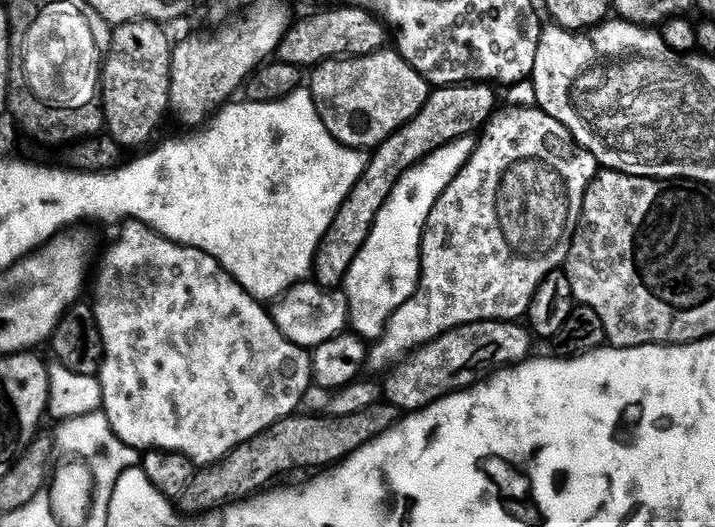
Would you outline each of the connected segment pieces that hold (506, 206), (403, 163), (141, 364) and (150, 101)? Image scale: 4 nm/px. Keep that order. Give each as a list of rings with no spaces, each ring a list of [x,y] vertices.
[[[591,156],[586,160],[586,168],[570,168],[570,170],[518,170],[510,178],[498,178],[500,172],[490,172],[486,178],[484,174],[488,170],[480,170],[476,178],[470,180],[470,166],[464,166],[464,169],[450,182],[450,186],[438,198],[434,210],[430,210],[430,218],[424,227],[424,236],[420,239],[418,255],[420,255],[420,268],[418,264],[418,287],[413,291],[409,300],[406,301],[388,320],[388,325],[384,327],[384,332],[380,339],[375,341],[368,350],[367,371],[380,372],[384,374],[389,371],[390,366],[395,365],[402,360],[408,353],[425,345],[430,340],[437,340],[443,332],[449,332],[451,328],[457,328],[463,324],[482,322],[483,320],[507,320],[509,322],[519,321],[527,317],[532,299],[535,297],[539,286],[547,278],[549,271],[557,267],[556,264],[556,246],[559,240],[564,240],[568,236],[568,223],[572,220],[572,204],[576,204],[587,193],[588,185],[596,179],[598,175],[598,165]]]
[[[485,84],[433,89],[422,110],[410,122],[392,133],[385,142],[375,147],[362,178],[351,188],[350,194],[340,204],[330,230],[319,244],[313,264],[316,284],[325,290],[334,290],[343,285],[358,251],[368,243],[373,222],[401,177],[434,150],[457,140],[458,137],[471,135],[475,133],[474,130],[479,131],[487,124],[497,107],[494,92],[495,89],[491,85]]]
[[[128,220],[124,226],[120,237],[113,242],[112,249],[105,254],[104,261],[100,264],[100,273],[97,276],[95,273],[94,276],[96,304],[93,303],[91,309],[104,343],[104,358],[100,362],[98,373],[103,400],[102,411],[110,422],[114,434],[118,434],[118,438],[122,438],[126,446],[137,450],[154,448],[170,450],[190,458],[197,466],[217,464],[222,457],[229,456],[238,446],[250,442],[250,438],[262,434],[270,426],[285,420],[287,416],[293,415],[299,409],[296,407],[303,402],[308,387],[313,387],[314,384],[312,352],[288,341],[272,320],[271,311],[261,301],[254,299],[210,254],[181,244],[174,244],[165,236],[159,236],[153,228],[147,228],[140,220]]]
[[[135,20],[117,25],[108,38],[105,59],[101,67],[101,108],[107,135],[121,149],[143,149],[156,132],[162,116],[170,108],[169,74],[172,73],[172,50],[157,21]]]

